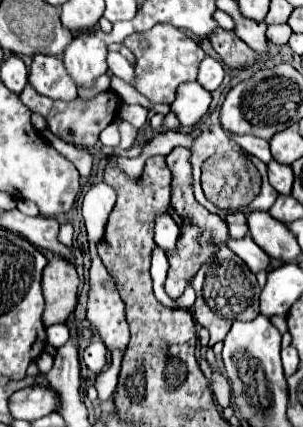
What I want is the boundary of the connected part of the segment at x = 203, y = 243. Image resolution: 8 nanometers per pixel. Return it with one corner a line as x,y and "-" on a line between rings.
174,148
166,156
166,164
172,170
172,208
176,214
182,218
182,234
178,240
178,248
174,254
168,256
170,260
170,270
166,278
166,294
170,298
180,298
184,294
184,288
188,280
196,274
200,264
212,256
212,232
220,232
224,228
224,220
212,212
208,212
200,202
196,202
194,192
192,192
192,166
188,162
188,148

